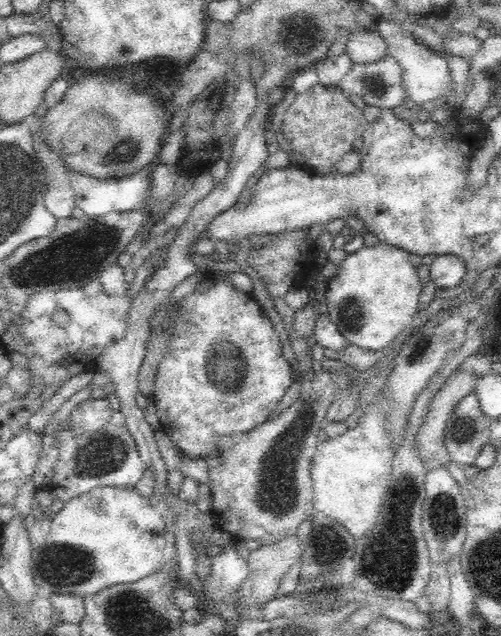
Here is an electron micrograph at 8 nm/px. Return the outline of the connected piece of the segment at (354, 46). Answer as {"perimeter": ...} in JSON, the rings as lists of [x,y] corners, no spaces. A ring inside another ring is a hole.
{"perimeter":[[[371,24],[357,28],[347,36],[347,56],[353,64],[371,64],[387,56],[387,44]]]}

